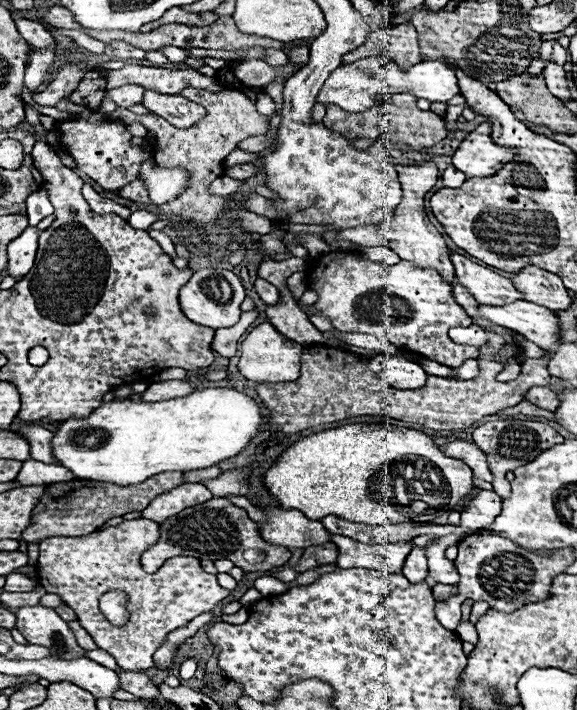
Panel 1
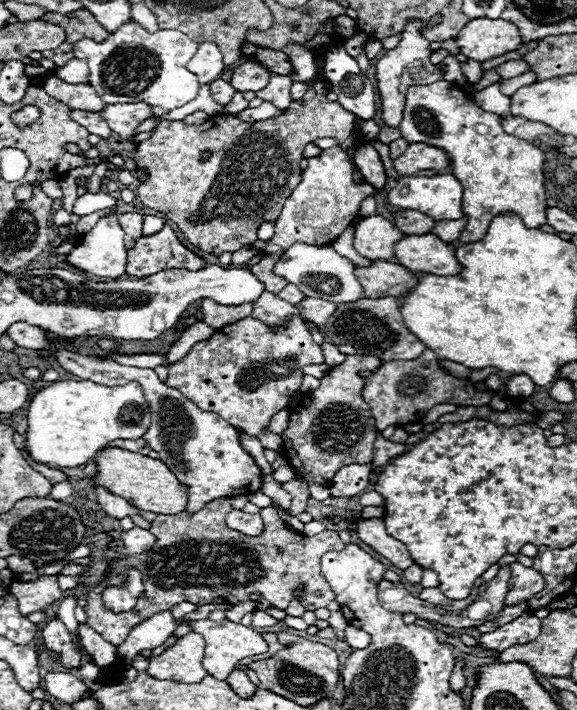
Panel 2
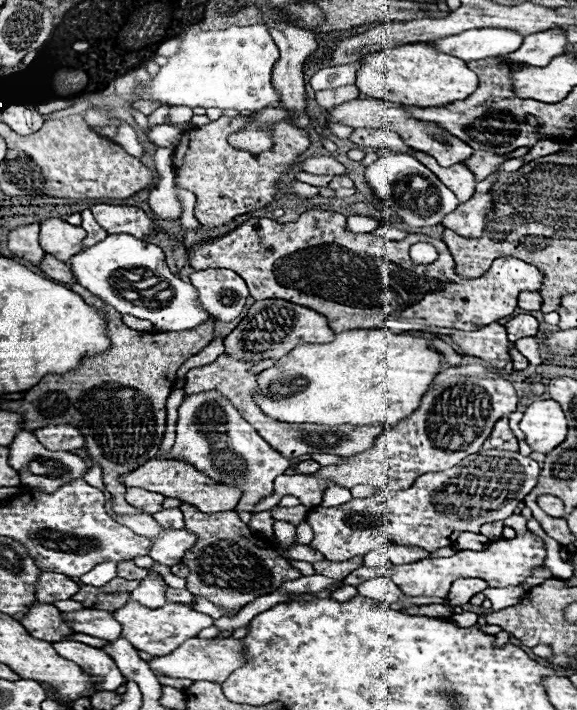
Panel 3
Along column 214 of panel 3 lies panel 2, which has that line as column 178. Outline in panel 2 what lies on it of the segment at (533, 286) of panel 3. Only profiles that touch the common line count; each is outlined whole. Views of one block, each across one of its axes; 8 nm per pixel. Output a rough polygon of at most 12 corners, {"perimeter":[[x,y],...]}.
{"perimeter":[[166,224],[128,250],[126,274],[200,270],[204,258]]}

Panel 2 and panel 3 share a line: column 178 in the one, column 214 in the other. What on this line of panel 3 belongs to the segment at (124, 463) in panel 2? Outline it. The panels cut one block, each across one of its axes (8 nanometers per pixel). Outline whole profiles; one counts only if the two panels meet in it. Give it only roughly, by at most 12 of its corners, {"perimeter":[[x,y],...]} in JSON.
{"perimeter":[[180,460],[122,474],[126,488],[180,498],[202,512],[234,510],[240,490]]}

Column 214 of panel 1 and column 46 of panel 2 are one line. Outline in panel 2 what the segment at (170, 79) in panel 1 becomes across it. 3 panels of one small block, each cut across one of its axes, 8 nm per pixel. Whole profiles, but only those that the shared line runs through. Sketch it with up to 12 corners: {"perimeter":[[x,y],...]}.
{"perimeter":[[56,76],[44,90],[72,110],[102,112],[102,98],[90,84],[68,84]]}

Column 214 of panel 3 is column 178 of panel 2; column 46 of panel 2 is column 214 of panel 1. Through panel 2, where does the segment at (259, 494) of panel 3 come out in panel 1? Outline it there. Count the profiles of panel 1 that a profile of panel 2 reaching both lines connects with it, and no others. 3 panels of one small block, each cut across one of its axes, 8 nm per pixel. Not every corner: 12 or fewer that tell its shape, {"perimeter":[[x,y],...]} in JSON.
{"perimeter":[[258,308],[242,312],[238,324],[216,330],[212,348],[232,358],[240,336],[258,318]]}

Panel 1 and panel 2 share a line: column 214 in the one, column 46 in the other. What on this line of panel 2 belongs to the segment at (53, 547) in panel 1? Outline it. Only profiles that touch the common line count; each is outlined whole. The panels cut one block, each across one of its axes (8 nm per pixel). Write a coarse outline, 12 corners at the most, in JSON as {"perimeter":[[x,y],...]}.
{"perimeter":[[56,576],[36,582],[12,580],[22,616],[64,596]]}

